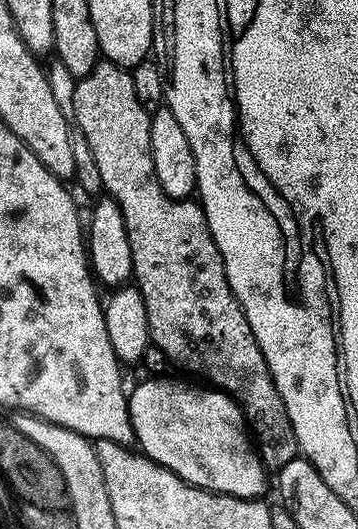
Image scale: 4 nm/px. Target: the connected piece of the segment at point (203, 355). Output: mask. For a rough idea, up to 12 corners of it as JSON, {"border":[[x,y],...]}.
{"border":[[100,60],[73,111],[121,207],[151,344],[234,398],[268,472],[300,454],[202,204]]}

